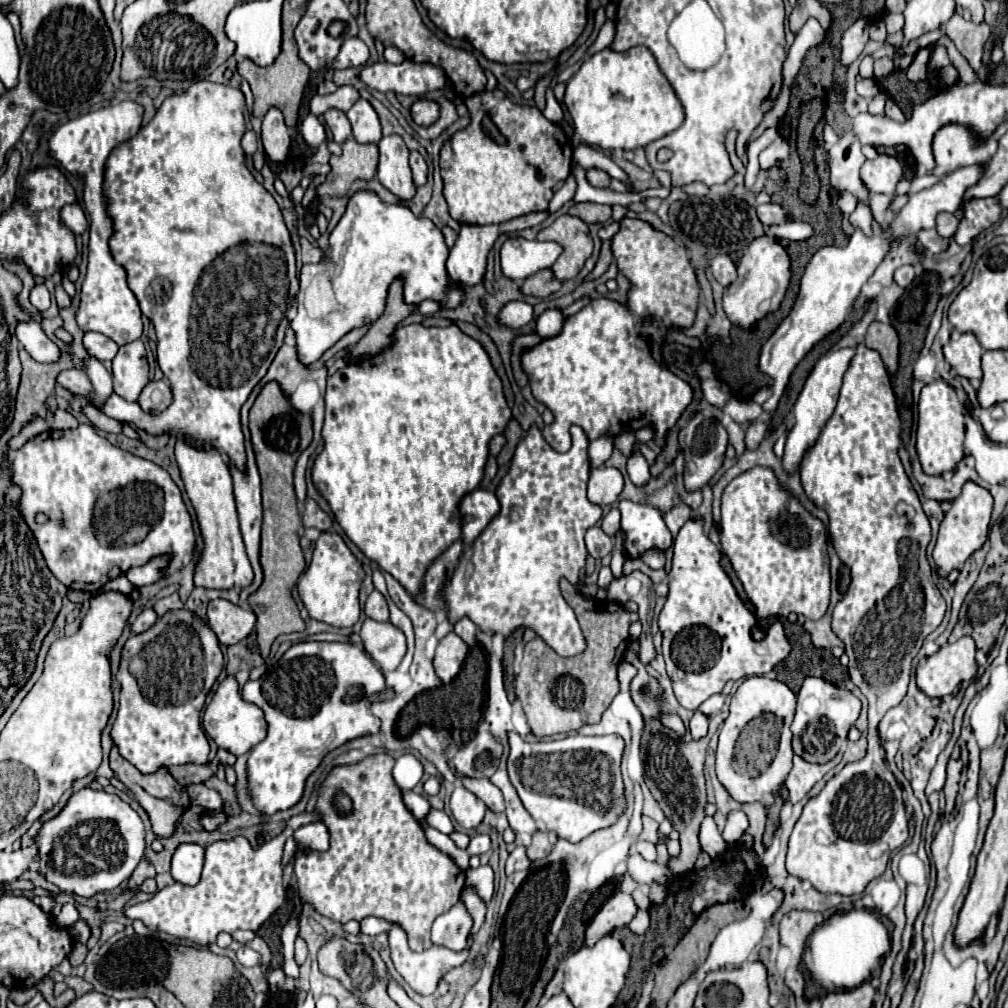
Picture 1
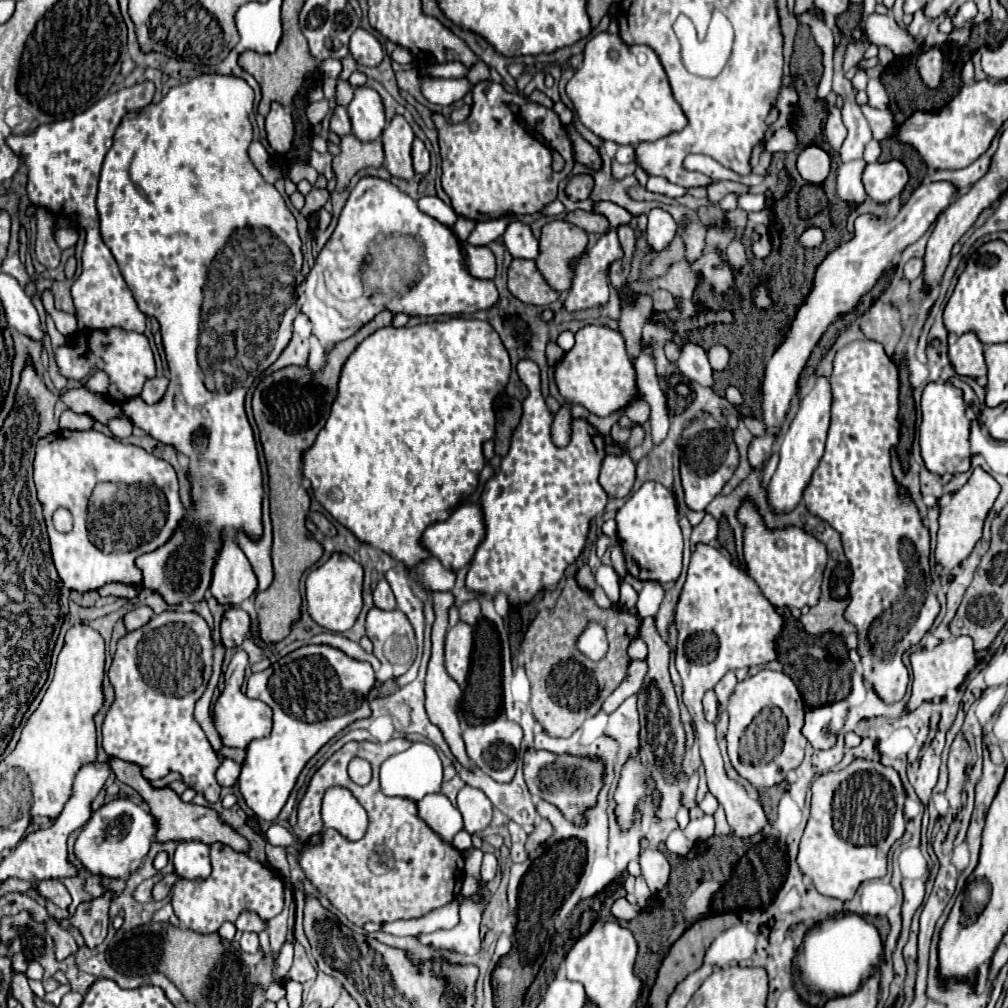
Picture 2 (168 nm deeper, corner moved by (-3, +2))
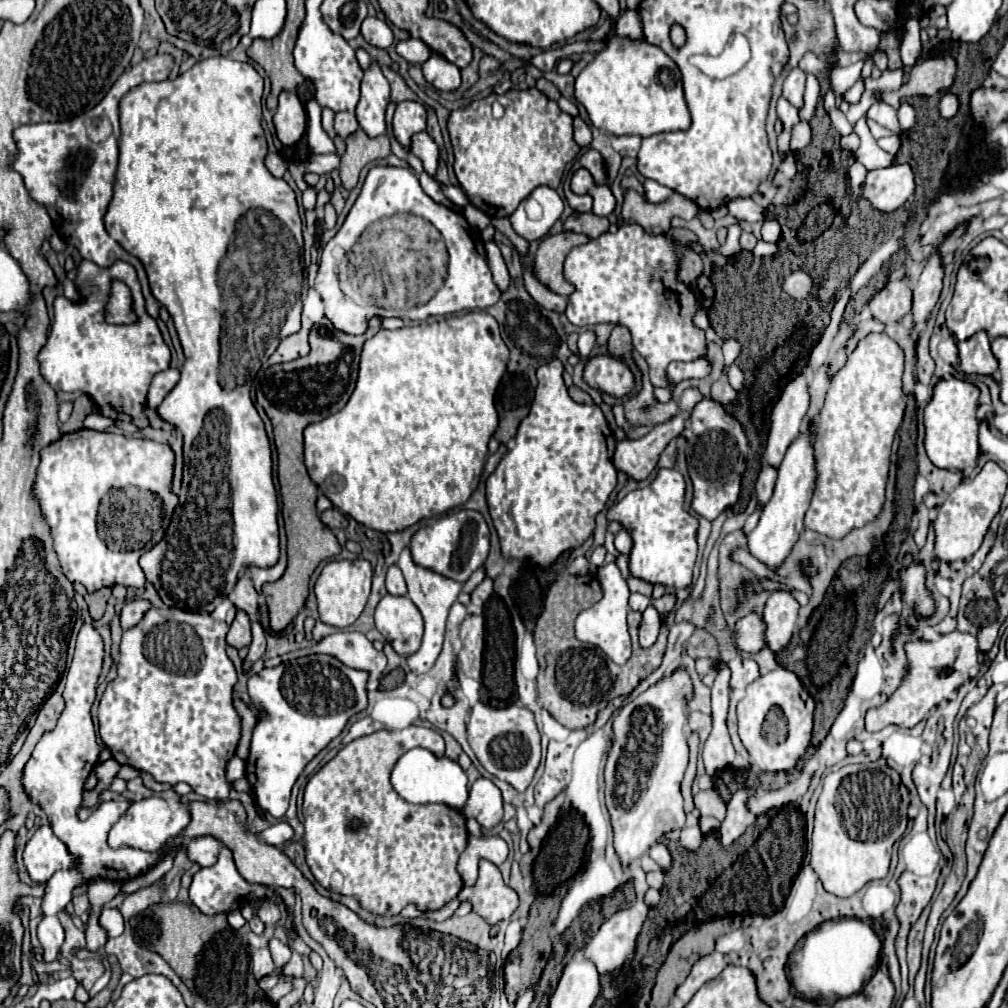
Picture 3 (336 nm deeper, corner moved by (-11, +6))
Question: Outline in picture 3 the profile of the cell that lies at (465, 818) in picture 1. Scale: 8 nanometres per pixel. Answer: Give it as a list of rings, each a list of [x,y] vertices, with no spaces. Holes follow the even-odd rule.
[[[478,778],[470,786],[470,796],[464,806],[466,818],[474,818],[482,828],[494,828],[502,820],[502,796],[494,782]]]

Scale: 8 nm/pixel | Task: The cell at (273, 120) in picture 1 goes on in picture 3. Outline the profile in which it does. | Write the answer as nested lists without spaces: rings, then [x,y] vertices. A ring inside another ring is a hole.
[[[294,92],[280,94],[280,104],[274,114],[276,136],[284,146],[296,144],[306,130],[306,110]]]

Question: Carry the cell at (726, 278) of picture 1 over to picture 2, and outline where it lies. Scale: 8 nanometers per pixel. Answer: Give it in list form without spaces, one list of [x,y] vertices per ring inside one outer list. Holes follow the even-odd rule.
[[[732,240],[726,248],[726,256],[728,256],[728,262],[734,270],[742,268],[746,264],[746,252],[744,252],[744,246],[740,240]]]

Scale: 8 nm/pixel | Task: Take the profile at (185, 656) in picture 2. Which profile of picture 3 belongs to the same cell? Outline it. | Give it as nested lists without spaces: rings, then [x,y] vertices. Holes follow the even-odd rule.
[[[150,608],[140,624],[136,624],[134,628],[124,632],[122,642],[120,642],[120,658],[116,664],[118,676],[114,682],[108,684],[108,688],[100,700],[100,712],[98,712],[100,738],[120,764],[148,772],[158,782],[168,782],[172,786],[178,782],[186,782],[192,786],[192,790],[196,794],[200,794],[204,798],[212,798],[212,800],[226,800],[228,798],[230,784],[224,778],[224,768],[226,768],[226,762],[234,756],[236,742],[240,738],[240,718],[232,706],[232,688],[236,684],[236,670],[234,670],[232,662],[228,660],[226,650],[224,650],[226,648],[226,632],[228,632],[228,626],[224,620],[214,620],[210,614],[204,614],[204,612],[186,612],[186,610],[178,610],[178,608],[162,608],[162,610]]]

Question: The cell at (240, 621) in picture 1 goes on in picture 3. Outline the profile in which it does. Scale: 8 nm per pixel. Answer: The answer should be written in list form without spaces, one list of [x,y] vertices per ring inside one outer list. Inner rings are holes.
[[[238,610],[234,622],[232,622],[230,630],[228,630],[226,642],[228,642],[230,646],[234,646],[234,648],[240,650],[240,648],[248,646],[250,640],[252,640],[252,636],[250,636],[250,618],[248,618],[248,614],[244,614],[242,610]]]

